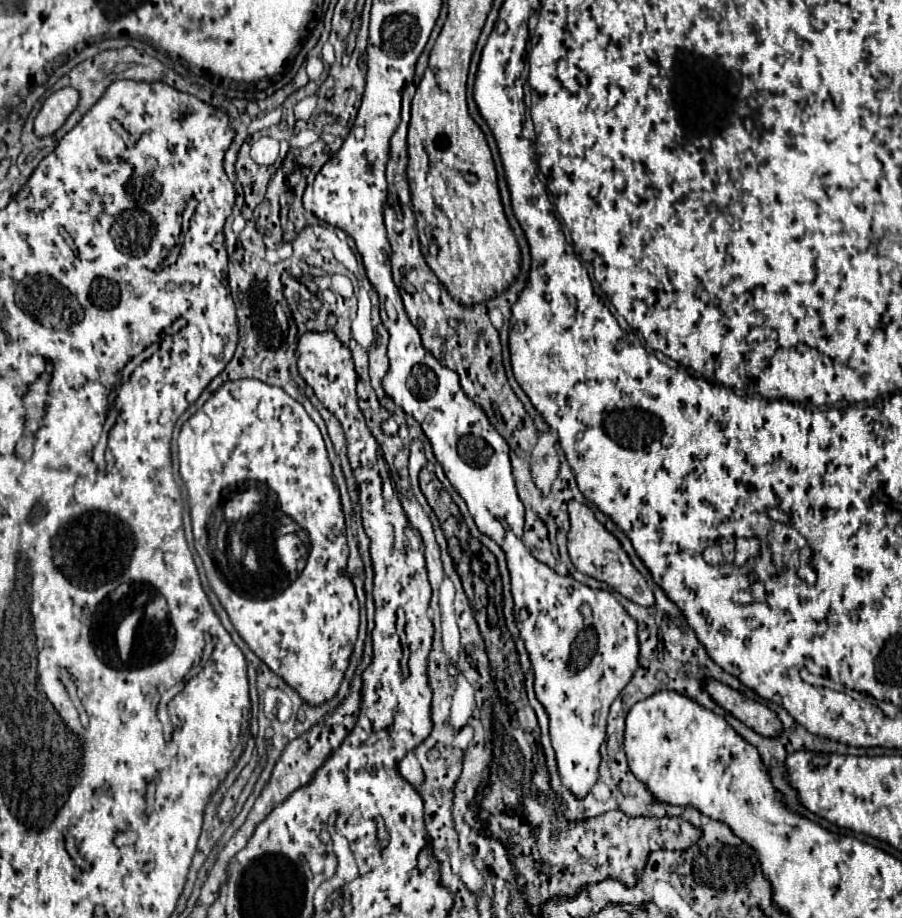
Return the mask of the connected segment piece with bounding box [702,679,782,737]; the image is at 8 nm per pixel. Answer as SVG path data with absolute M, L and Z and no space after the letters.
M706 679L706 683L702 685L706 687L706 693L710 695L710 699L714 699L722 709L732 713L738 721L742 721L756 733L764 737L776 737L780 733L782 725L776 713L772 713L766 705L752 701L744 697L740 691L734 691L732 687L726 687L714 679Z

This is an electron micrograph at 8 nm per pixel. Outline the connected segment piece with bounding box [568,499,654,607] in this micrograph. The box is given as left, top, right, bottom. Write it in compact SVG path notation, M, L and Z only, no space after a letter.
M572 499L568 503L568 515L570 515L570 525L572 525L570 533L568 533L568 553L570 553L574 567L584 575L590 575L598 581L608 583L614 591L618 591L620 595L624 595L626 599L630 599L642 607L654 605L654 595L648 589L646 579L634 569L628 555L620 547L618 539L594 517L594 513L586 505Z

